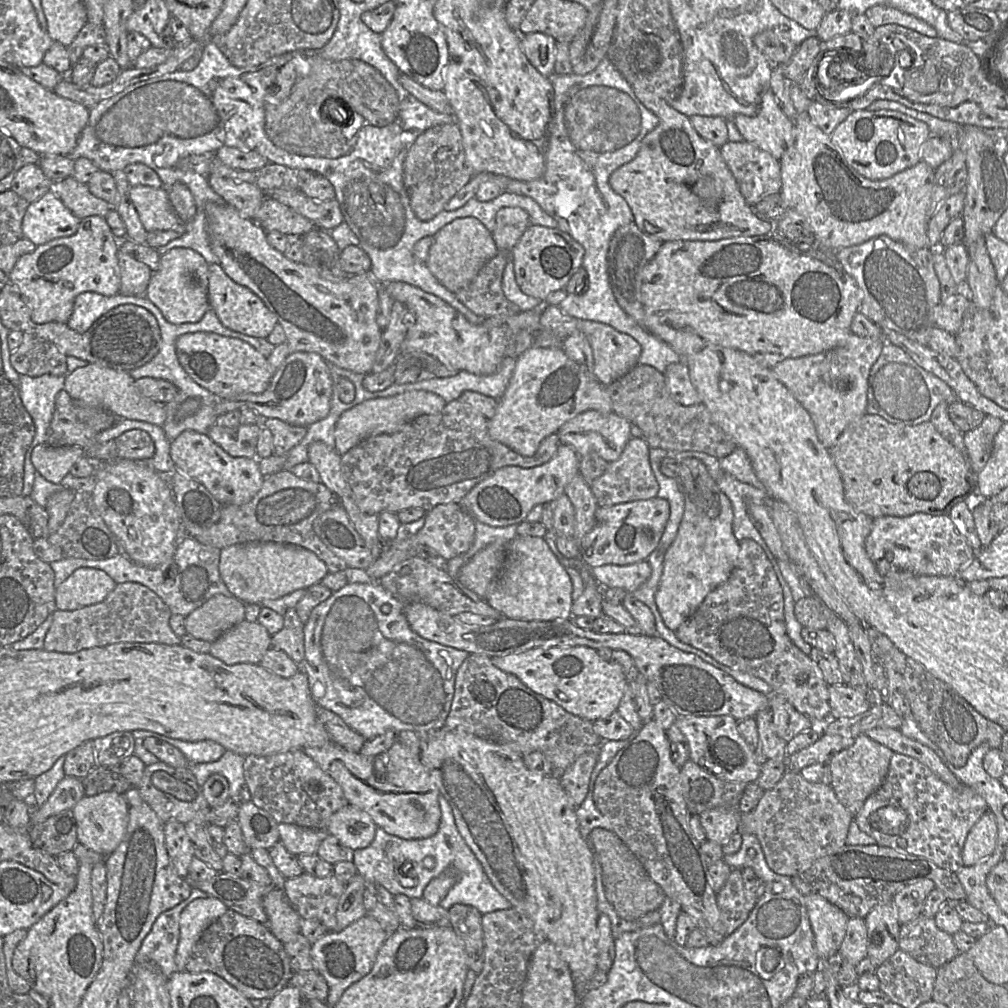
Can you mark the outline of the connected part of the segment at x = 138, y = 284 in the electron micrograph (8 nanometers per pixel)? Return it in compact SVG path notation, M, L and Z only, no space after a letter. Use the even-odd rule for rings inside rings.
M121 249L118 251L118 262L121 273L120 293L124 296L146 296L152 270Z

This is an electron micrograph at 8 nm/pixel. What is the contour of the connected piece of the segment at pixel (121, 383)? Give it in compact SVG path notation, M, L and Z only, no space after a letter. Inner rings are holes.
M88 364L66 374L64 390L73 402L109 410L119 419L138 420L158 426L163 426L167 419L166 403L156 402L142 395L129 372Z

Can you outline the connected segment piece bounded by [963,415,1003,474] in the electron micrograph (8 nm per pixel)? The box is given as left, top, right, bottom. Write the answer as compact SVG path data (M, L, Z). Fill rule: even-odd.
M986 415L977 428L963 433L965 455L973 473L979 473L989 460L994 438L1002 424L999 418Z

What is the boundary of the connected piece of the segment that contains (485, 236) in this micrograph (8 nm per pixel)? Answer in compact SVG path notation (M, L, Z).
M464 217L442 227L433 237L426 266L448 291L456 293L469 284L482 266L498 253L492 234L476 218Z

